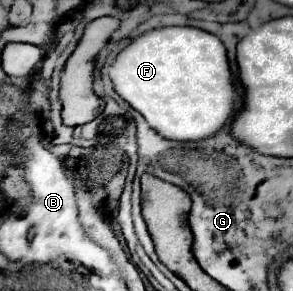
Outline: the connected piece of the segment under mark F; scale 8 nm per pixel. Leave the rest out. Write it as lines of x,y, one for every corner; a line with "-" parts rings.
157,27
135,37
109,67
113,89
165,139
193,141
217,133
233,111
233,85
227,51
219,37
197,27

